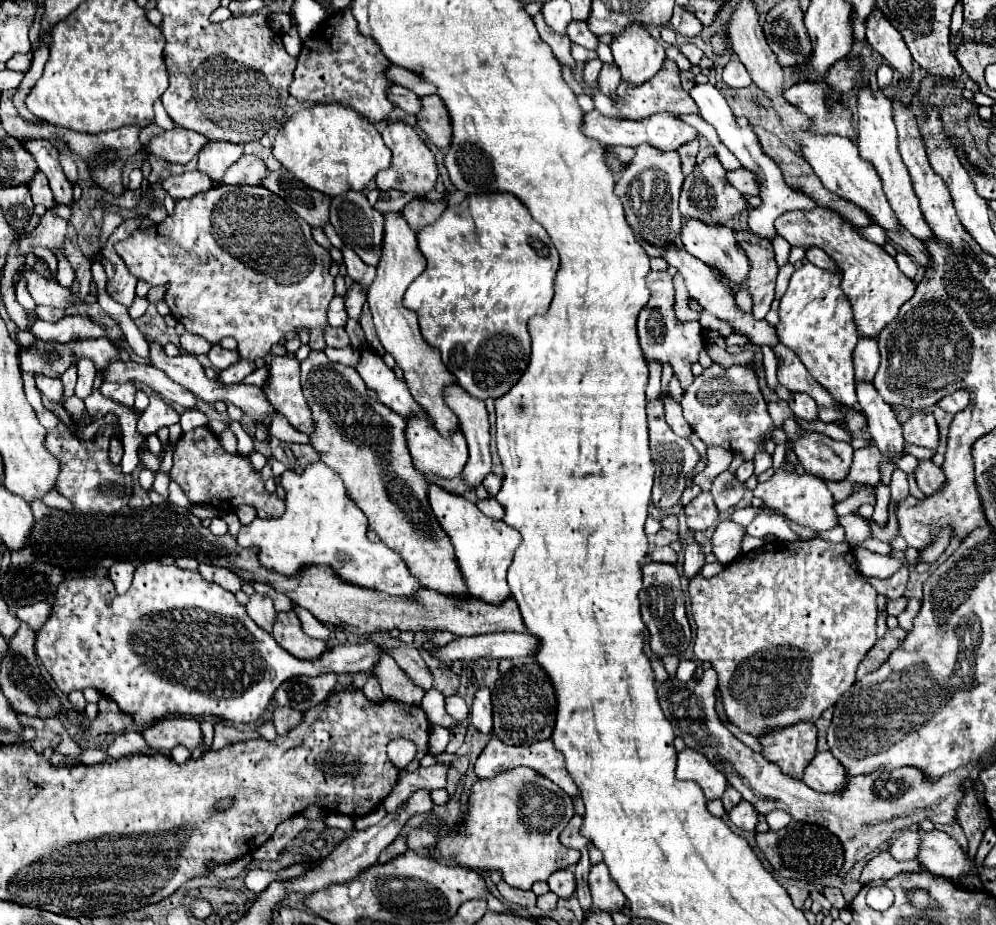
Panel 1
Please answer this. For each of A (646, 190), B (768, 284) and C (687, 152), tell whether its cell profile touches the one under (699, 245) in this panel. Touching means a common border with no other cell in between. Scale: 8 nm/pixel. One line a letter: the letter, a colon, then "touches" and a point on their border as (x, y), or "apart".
A: touches (680, 232)
B: touches (749, 269)
C: apart

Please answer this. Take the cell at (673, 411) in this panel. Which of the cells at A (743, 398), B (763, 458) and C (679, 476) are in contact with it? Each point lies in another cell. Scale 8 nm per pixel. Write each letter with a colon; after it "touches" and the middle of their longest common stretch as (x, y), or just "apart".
A: touches (685, 418)
B: apart
C: touches (670, 426)

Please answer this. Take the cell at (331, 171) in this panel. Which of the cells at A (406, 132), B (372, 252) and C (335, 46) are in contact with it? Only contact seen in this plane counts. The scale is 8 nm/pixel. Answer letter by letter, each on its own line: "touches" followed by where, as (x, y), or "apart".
A: touches (391, 157)
B: touches (347, 191)
C: touches (343, 106)

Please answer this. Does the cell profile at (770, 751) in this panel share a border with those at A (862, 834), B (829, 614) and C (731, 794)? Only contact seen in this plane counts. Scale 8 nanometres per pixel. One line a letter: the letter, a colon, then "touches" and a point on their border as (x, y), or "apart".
A: touches (780, 768)
B: touches (787, 726)
C: apart

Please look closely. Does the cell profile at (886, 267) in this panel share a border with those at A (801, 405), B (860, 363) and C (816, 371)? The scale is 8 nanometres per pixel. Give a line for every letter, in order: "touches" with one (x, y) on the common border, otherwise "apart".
A: apart
B: touches (868, 337)
C: touches (849, 302)

